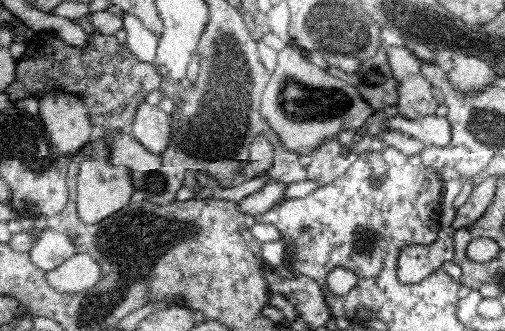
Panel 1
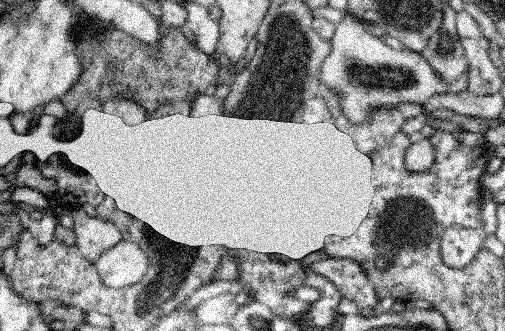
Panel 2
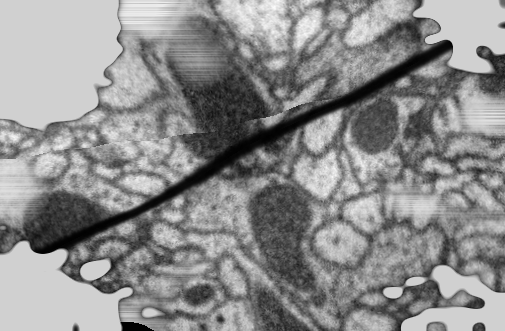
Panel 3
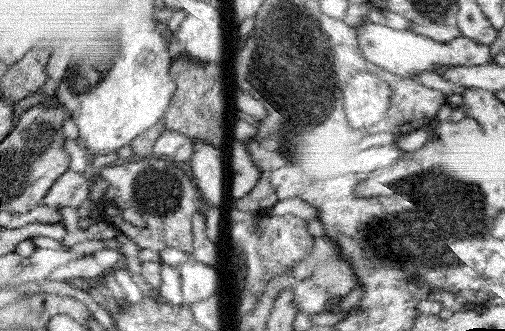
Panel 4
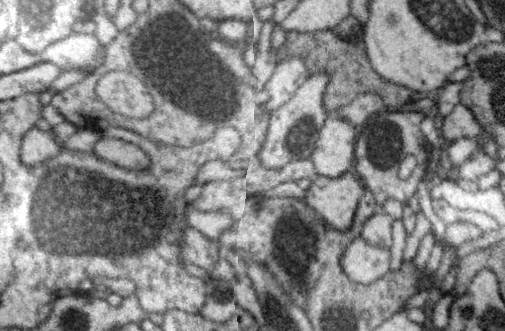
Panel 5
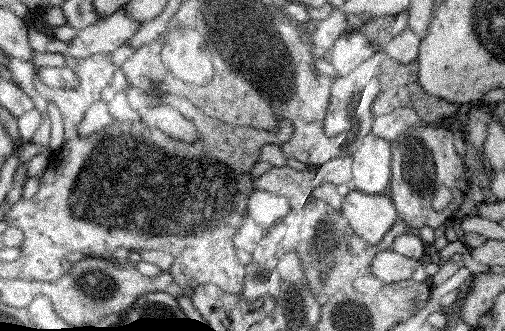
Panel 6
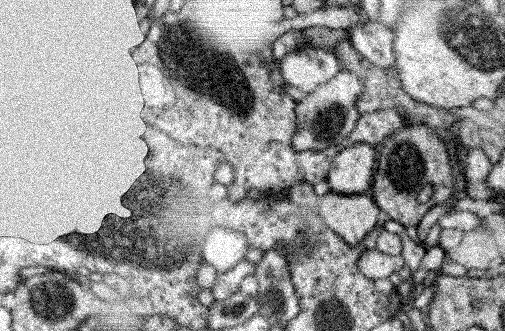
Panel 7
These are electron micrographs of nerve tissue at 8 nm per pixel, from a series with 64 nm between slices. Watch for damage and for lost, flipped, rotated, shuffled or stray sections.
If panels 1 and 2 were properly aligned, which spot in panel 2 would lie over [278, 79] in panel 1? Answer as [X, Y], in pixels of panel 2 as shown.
[335, 51]

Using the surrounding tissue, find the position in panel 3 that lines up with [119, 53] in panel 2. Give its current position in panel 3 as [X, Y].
[386, 55]

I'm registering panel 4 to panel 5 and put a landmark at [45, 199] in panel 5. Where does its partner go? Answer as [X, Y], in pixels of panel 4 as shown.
[467, 191]

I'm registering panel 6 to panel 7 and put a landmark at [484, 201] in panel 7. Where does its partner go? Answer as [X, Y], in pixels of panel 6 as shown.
[497, 207]

